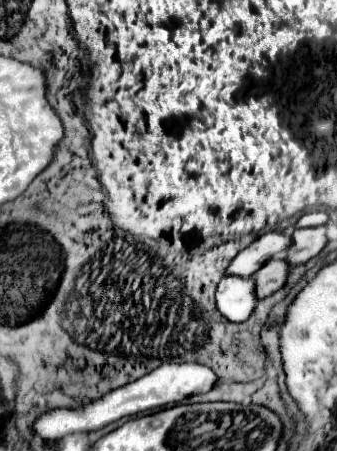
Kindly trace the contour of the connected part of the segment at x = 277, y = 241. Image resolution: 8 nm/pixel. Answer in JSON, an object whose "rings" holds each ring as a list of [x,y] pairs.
{"rings":[[[279,231],[261,235],[247,249],[243,249],[243,253],[239,253],[239,257],[235,257],[235,261],[231,261],[225,277],[231,277],[231,273],[239,273],[239,277],[251,277],[265,261],[269,261],[271,257],[285,251],[289,247],[289,243],[291,243],[291,239]]]}

